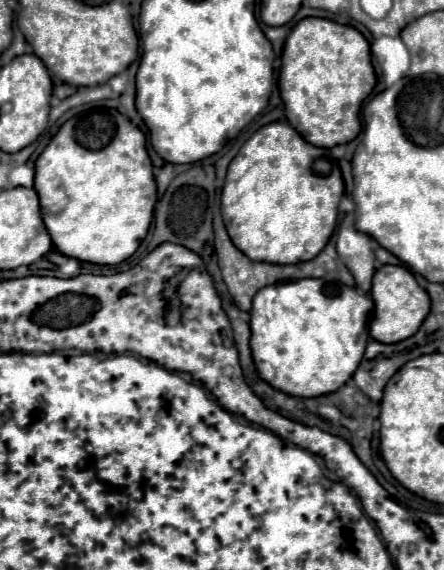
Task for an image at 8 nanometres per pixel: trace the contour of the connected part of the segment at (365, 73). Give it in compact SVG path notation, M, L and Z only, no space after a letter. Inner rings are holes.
M307 17L289 33L281 61L279 91L287 121L299 135L307 143L325 149L353 141L361 131L361 105L375 87L367 39L351 25Z

